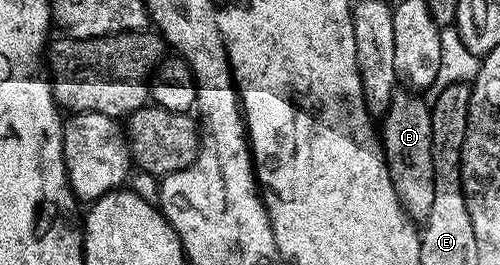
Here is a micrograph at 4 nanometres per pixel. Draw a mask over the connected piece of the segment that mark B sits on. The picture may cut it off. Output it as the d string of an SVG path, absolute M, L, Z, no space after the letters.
M410 90L395 91L386 115L380 120L382 150L386 153L386 165L396 186L402 208L411 221L424 222L428 210L432 210L432 197L436 190L436 178L432 166L432 118L430 104L421 95Z

